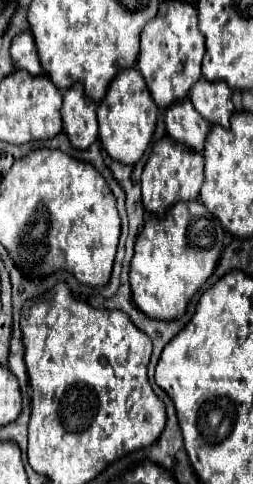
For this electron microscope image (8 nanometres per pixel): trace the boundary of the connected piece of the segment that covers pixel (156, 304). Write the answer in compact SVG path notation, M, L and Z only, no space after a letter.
M179 201L177 205L173 205L167 211L165 217L153 215L145 223L143 231L139 233L137 243L135 243L135 255L131 259L129 279L131 279L135 305L151 319L165 319L165 321L179 319L185 313L191 297L199 291L199 287L215 271L217 261L223 251L223 237L225 237L225 233L223 233L221 223L199 201Z

